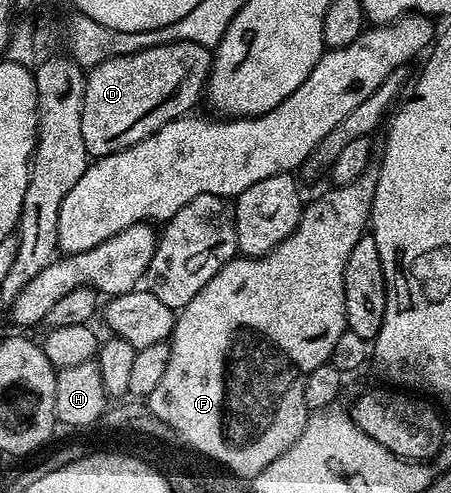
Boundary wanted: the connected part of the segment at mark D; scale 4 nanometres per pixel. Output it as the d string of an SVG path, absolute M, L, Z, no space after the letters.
M173 42L96 64L96 68L86 74L82 97L80 132L84 132L87 155L102 158L136 144L139 135L130 134L130 130L136 129L157 106L164 105L181 86L186 90L205 91L211 61L211 47L191 42Z

